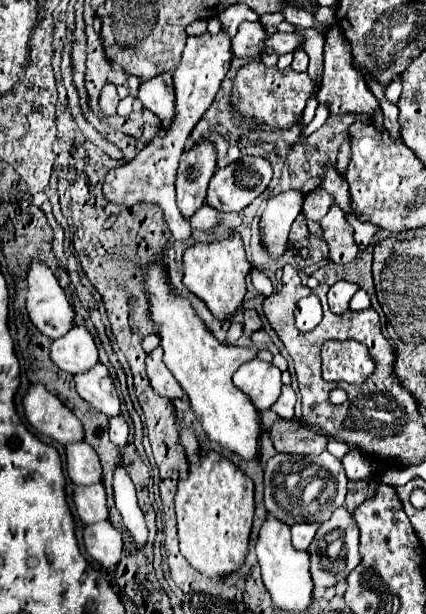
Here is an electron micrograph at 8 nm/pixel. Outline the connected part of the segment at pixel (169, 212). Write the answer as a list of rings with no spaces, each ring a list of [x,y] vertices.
[[[219,32],[219,34],[201,34],[201,36],[189,36],[179,68],[173,70],[173,84],[175,84],[175,120],[171,126],[163,132],[159,132],[141,152],[131,162],[125,162],[105,176],[105,186],[103,194],[109,202],[119,204],[119,206],[133,206],[137,202],[149,202],[157,204],[163,214],[165,222],[173,234],[175,240],[185,240],[191,236],[191,224],[185,220],[175,206],[175,172],[179,158],[185,150],[185,140],[191,134],[193,126],[201,120],[205,110],[211,106],[221,80],[225,78],[231,62],[231,42],[229,38]]]

